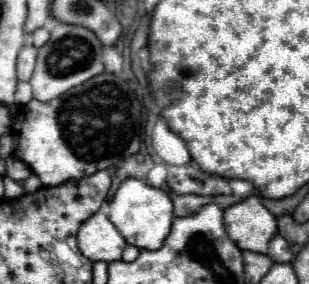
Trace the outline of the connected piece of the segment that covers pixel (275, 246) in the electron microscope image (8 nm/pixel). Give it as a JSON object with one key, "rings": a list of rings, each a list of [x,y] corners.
{"rings":[[[275,235],[275,239],[271,239],[269,243],[269,253],[267,253],[275,263],[291,263],[293,259],[293,251],[291,251],[291,245],[281,237],[281,235]]]}

